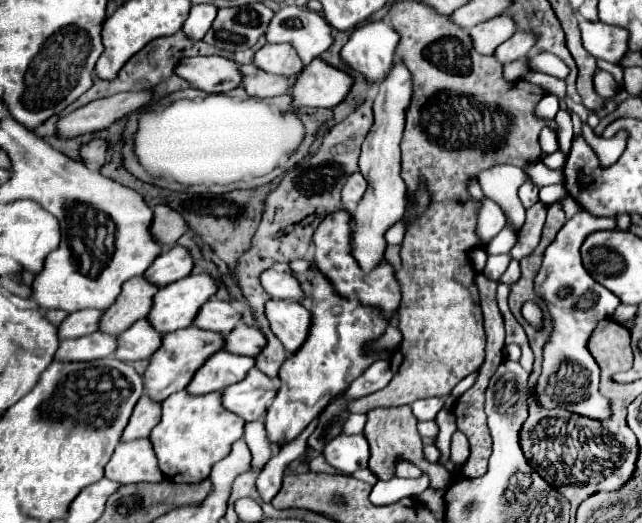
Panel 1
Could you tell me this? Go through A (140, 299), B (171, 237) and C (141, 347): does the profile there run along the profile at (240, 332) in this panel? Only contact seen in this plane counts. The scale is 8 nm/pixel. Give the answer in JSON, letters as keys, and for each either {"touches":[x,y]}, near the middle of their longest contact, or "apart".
{"A":"apart","B":"apart","C":"apart"}

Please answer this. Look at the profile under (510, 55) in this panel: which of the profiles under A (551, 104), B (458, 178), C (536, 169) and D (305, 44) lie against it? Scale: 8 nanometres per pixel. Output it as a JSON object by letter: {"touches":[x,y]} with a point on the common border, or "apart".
{"A":"apart","B":{"touches":[497,60]},"C":"apart","D":"apart"}

